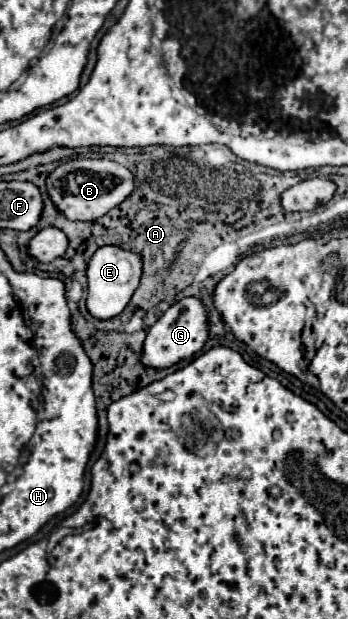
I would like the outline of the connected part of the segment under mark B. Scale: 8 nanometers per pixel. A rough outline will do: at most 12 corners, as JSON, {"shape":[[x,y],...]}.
{"shape":[[70,160],[46,180],[70,220],[94,222],[134,192],[114,160]]}

